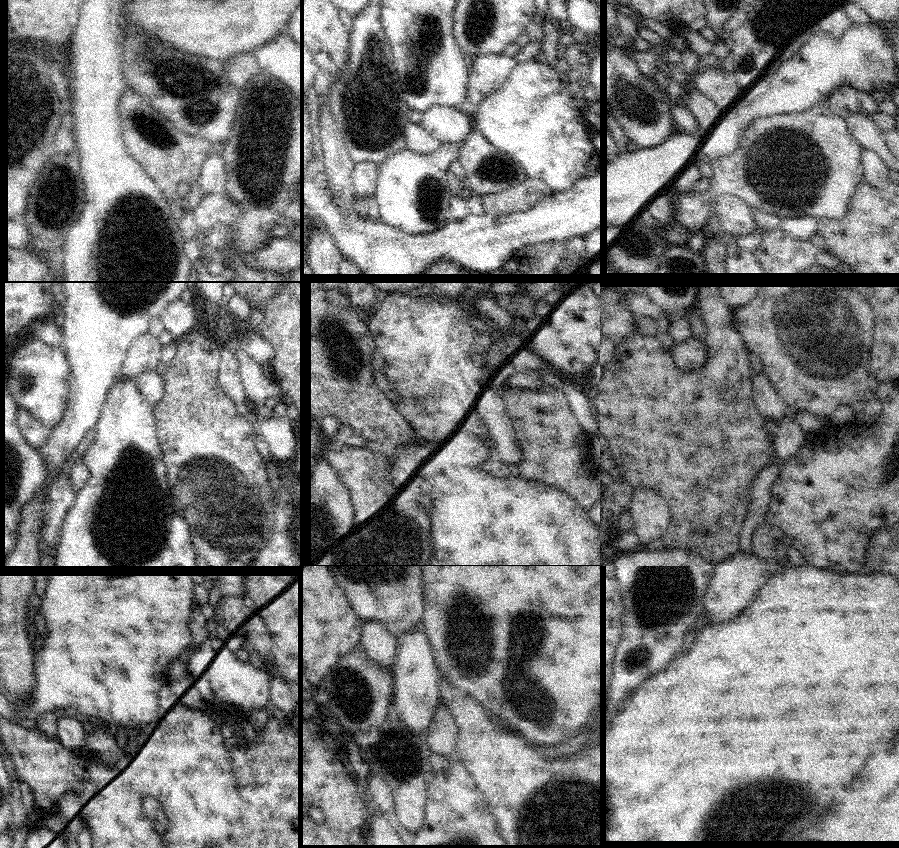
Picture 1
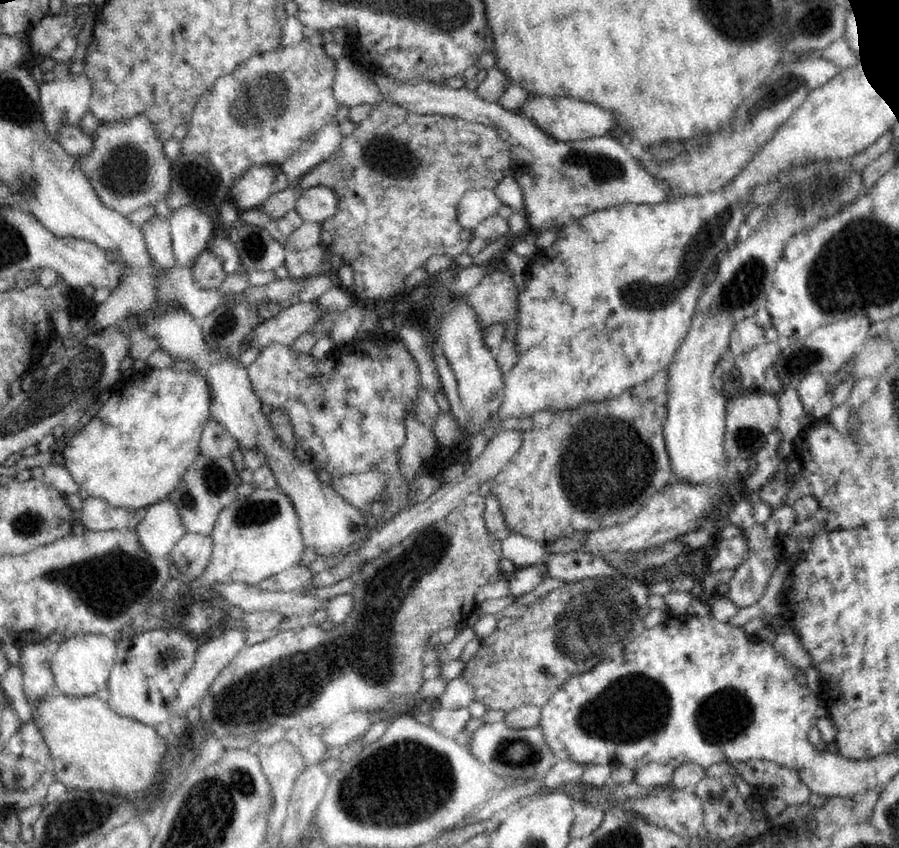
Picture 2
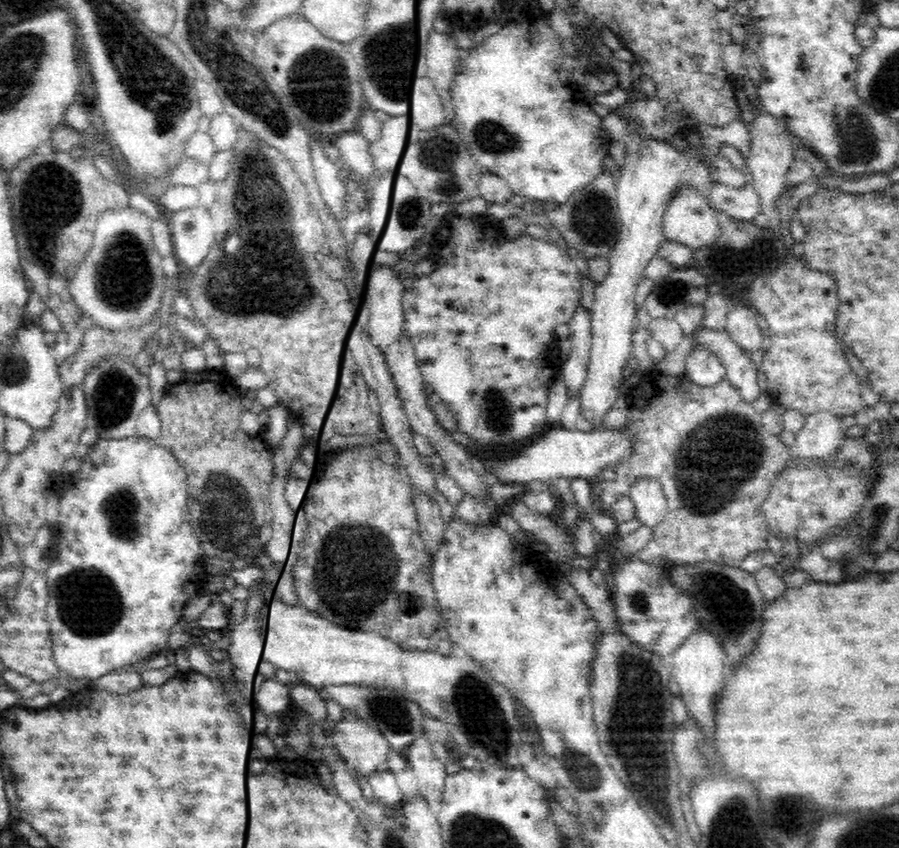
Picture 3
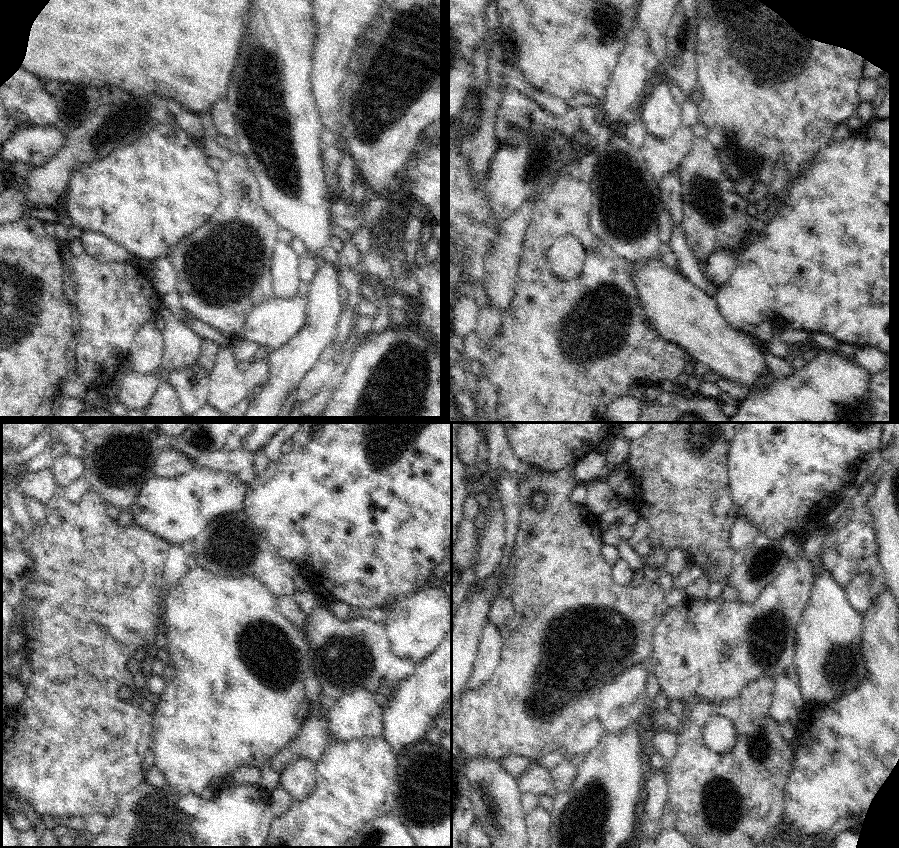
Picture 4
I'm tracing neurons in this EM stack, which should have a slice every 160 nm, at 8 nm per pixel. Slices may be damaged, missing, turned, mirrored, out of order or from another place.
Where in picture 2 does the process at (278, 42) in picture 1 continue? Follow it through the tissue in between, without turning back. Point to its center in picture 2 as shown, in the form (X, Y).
(214, 654)

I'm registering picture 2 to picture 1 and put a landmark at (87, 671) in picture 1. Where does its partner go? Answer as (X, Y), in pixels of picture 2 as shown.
(773, 711)

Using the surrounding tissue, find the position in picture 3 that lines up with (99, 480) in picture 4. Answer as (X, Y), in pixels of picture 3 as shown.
(733, 217)

